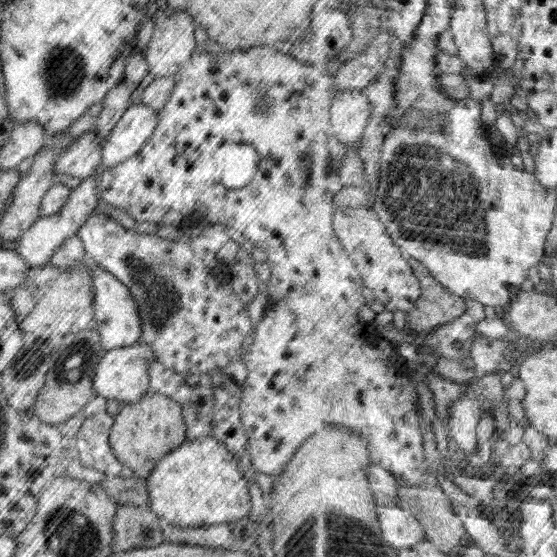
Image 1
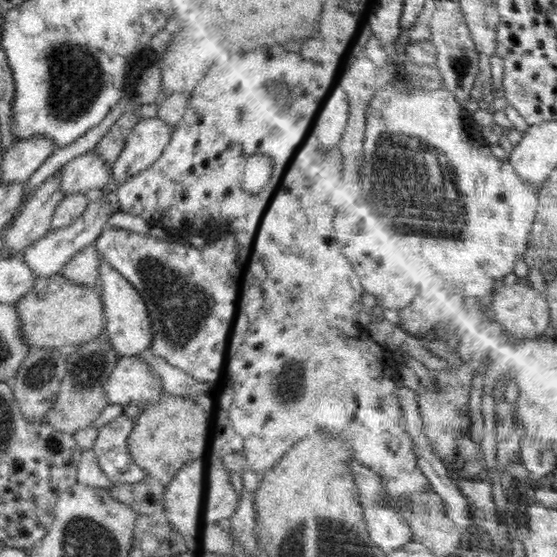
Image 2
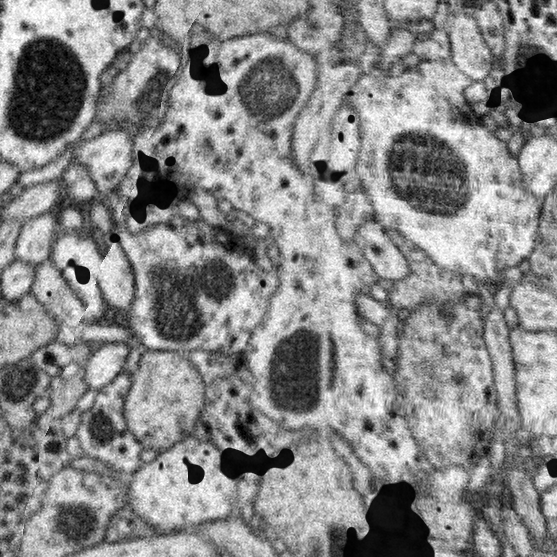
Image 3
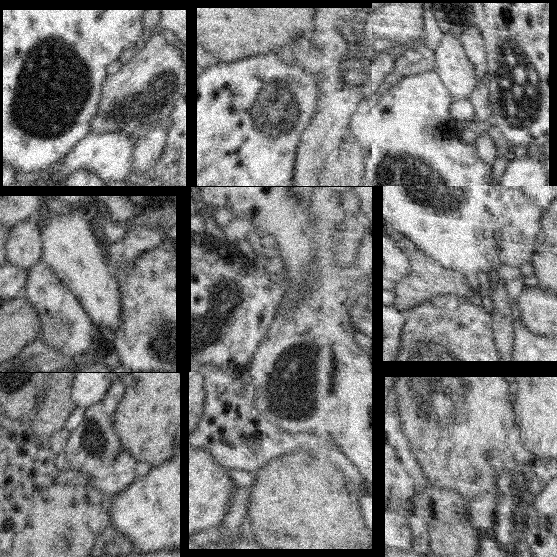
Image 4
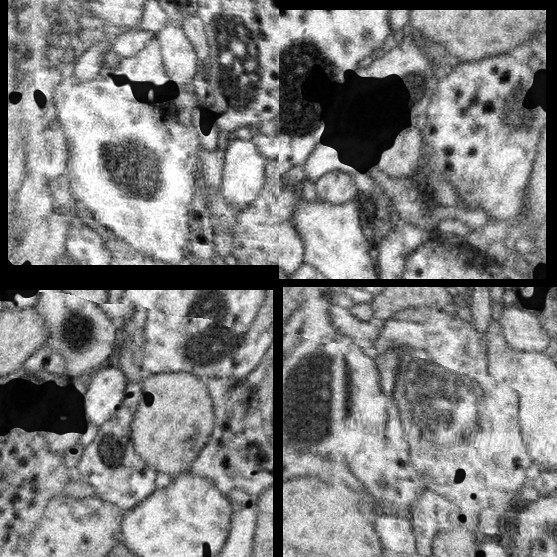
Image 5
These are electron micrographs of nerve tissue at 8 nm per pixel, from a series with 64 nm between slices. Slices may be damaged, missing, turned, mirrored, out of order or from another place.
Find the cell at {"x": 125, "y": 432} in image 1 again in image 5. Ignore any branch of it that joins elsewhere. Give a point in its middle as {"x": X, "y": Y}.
{"x": 176, "y": 417}

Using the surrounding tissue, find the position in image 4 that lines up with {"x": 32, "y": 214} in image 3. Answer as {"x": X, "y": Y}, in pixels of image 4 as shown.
{"x": 27, "y": 211}

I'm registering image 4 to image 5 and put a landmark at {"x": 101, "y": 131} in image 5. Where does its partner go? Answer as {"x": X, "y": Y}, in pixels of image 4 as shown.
{"x": 377, "y": 151}

